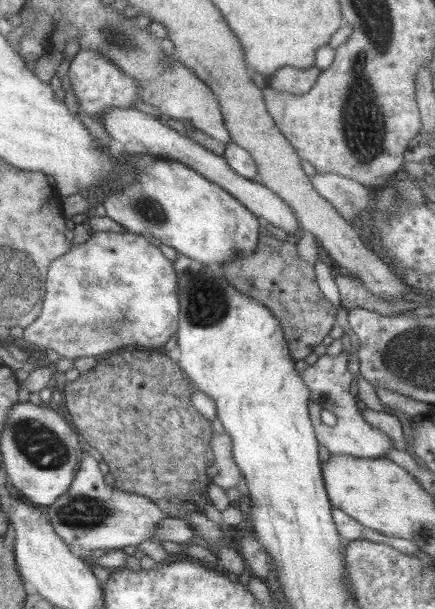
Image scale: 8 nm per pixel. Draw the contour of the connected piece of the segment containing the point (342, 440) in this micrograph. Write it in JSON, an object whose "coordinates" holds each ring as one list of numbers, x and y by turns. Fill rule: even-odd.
{"coordinates":[[342,351,336,356,321,355,311,366,300,374,303,384,308,388,308,414,312,423,317,444,332,455,350,455,358,458,380,458,392,450,390,440,379,430,368,425,356,408,358,401,354,389,350,387,352,376,347,370,347,360,352,353],[330,411,336,417,334,426,320,421,320,412]]}

